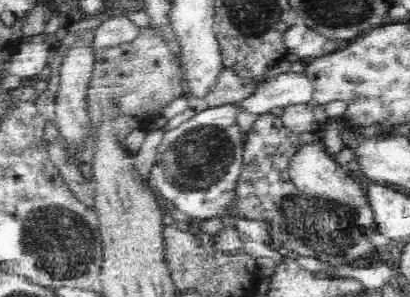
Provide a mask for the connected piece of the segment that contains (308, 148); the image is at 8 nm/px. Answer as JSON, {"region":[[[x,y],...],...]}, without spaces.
{"region":[[[321,143],[301,145],[300,149],[294,153],[294,157],[290,158],[287,172],[289,173],[292,183],[294,183],[304,195],[318,196],[330,200],[331,202],[348,206],[348,208],[357,215],[355,221],[361,225],[363,233],[367,235],[366,237],[370,239],[374,246],[380,245],[378,249],[384,249],[386,245],[388,245],[388,247],[391,246],[391,241],[389,241],[387,237],[380,236],[380,233],[378,233],[378,227],[376,227],[374,218],[372,218],[372,209],[369,208],[369,203],[367,203],[366,191],[360,187],[360,183],[346,174],[345,168],[326,151]]]}

